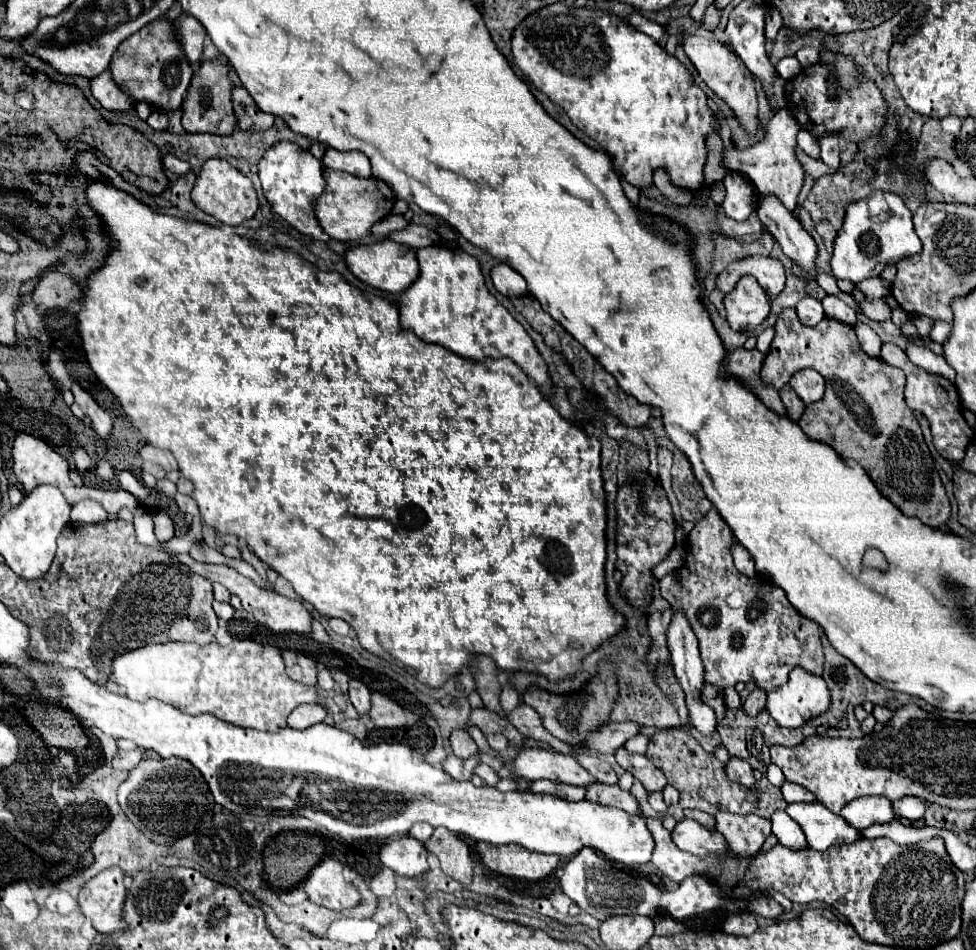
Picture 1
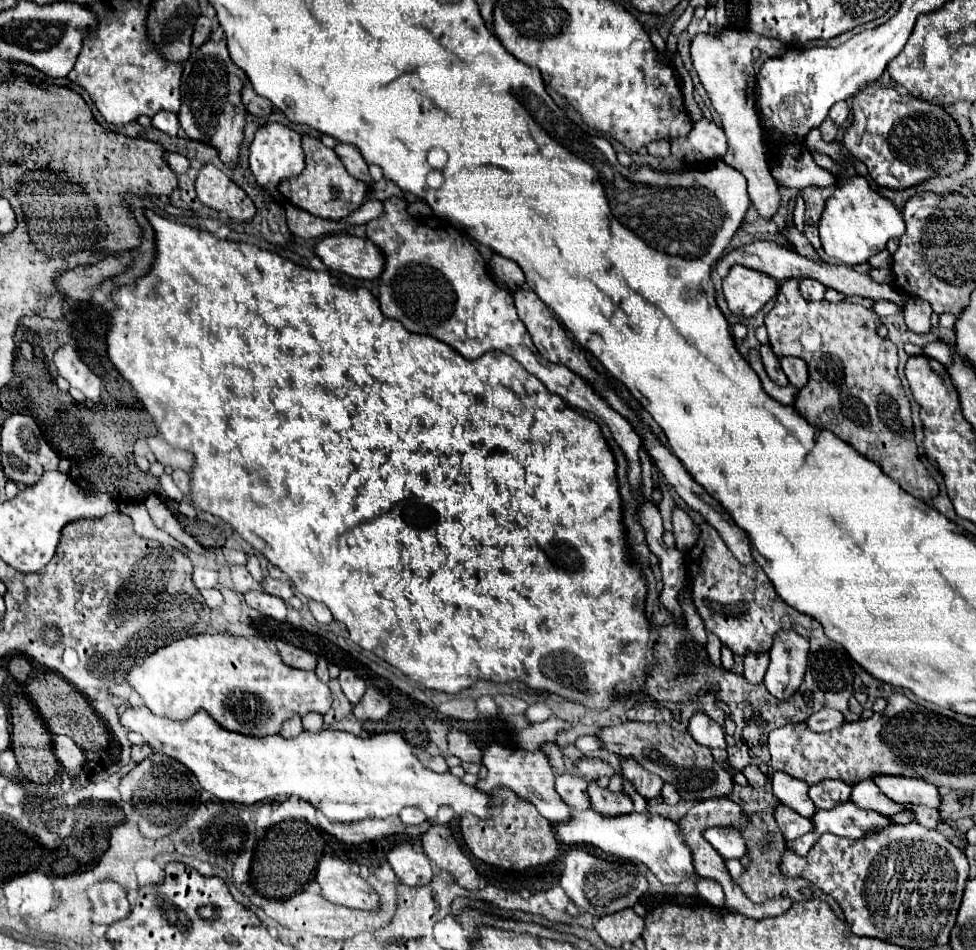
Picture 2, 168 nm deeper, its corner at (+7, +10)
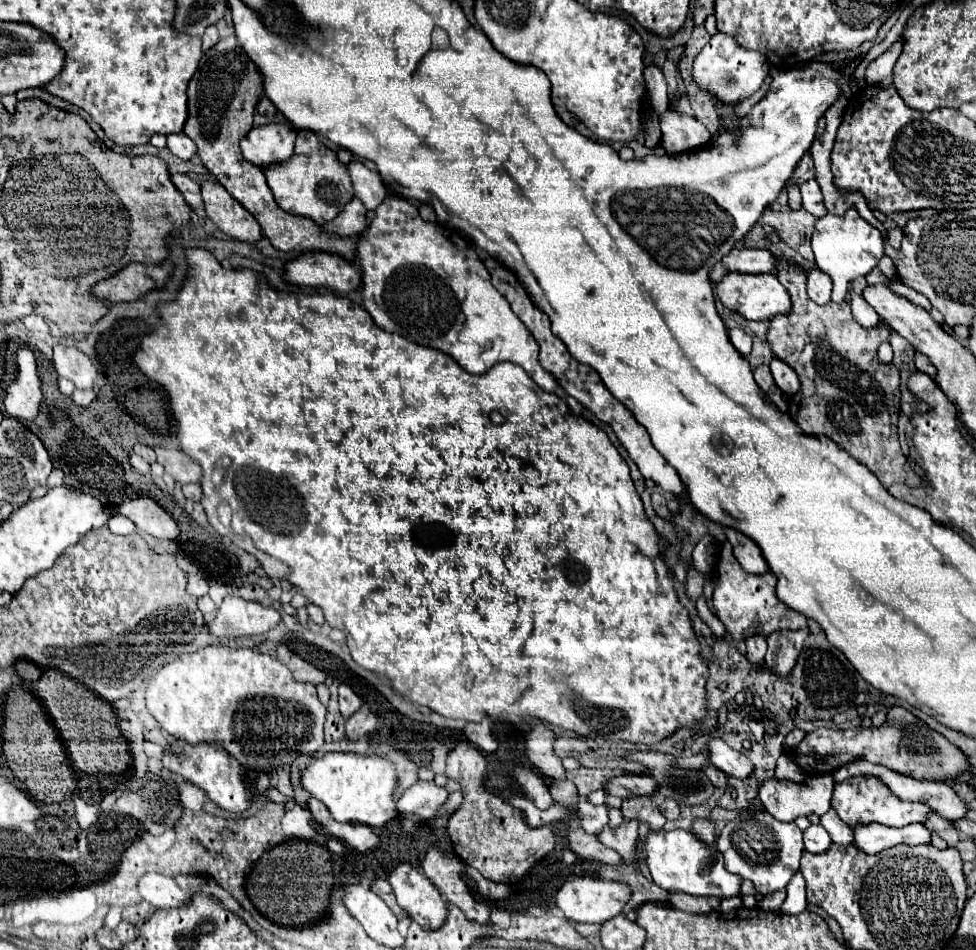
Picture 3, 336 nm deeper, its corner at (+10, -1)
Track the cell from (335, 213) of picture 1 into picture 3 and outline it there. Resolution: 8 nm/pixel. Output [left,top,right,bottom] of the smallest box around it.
[263,131,353,225]

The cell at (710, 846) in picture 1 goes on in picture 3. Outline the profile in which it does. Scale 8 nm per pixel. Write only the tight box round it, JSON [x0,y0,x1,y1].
[717,811,803,895]

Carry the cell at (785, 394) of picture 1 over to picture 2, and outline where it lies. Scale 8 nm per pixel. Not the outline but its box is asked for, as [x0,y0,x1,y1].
[760,346,788,386]

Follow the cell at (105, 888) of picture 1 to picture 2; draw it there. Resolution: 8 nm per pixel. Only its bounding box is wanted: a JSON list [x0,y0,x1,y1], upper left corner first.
[88,880,130,926]

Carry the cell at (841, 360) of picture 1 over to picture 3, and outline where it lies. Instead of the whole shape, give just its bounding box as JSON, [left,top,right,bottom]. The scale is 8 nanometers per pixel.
[767,257,921,487]

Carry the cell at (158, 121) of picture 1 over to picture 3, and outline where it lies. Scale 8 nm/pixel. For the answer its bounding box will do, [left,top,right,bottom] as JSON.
[167,133,195,161]

